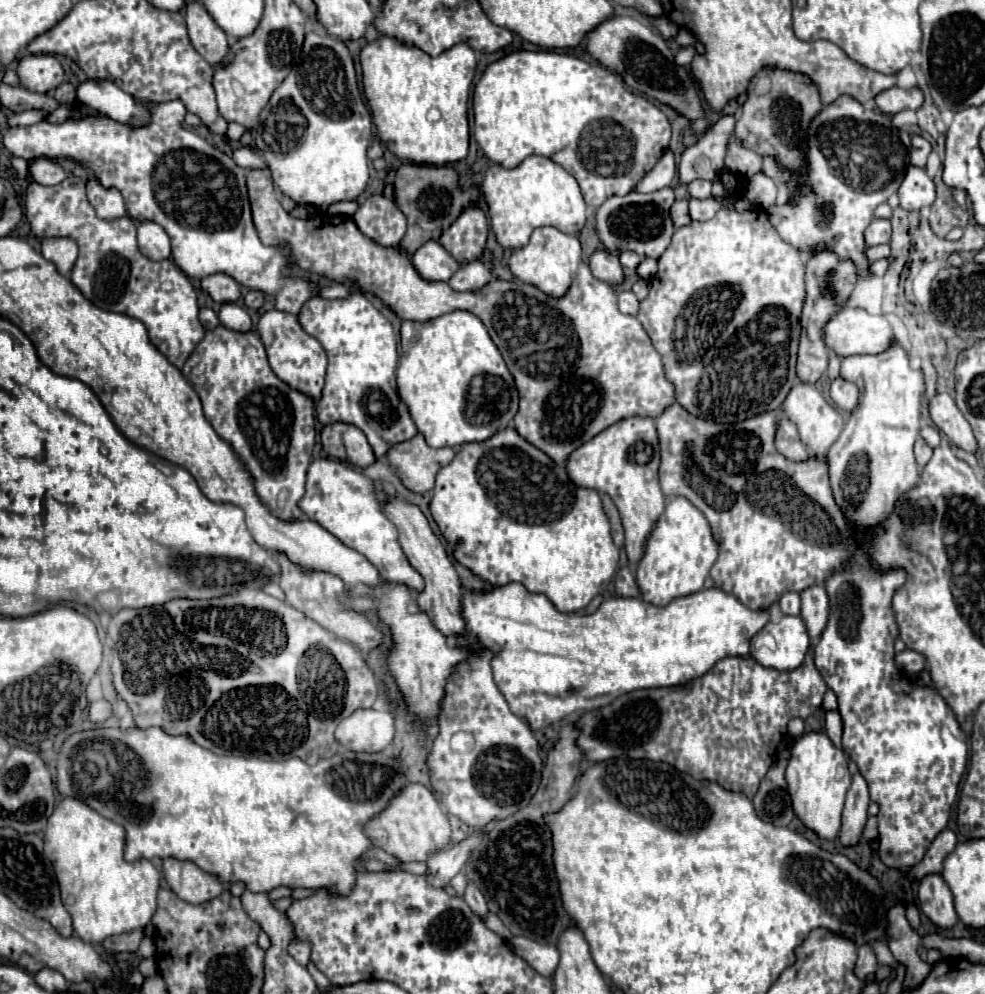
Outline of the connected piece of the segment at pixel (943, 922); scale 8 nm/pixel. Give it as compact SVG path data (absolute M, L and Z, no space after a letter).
M928 874L922 878L920 888L918 888L918 900L922 912L938 926L944 930L950 930L958 922L958 914L954 910L954 900L952 892L942 880L940 874Z

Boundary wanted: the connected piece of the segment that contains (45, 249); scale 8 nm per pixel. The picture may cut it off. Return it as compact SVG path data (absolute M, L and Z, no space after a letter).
M46 238L42 240L42 256L54 262L60 274L70 276L78 258L78 246L72 238Z

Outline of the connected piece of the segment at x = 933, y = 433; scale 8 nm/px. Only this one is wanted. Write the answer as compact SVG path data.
M924 426L922 430L920 430L920 436L926 440L926 444L928 446L938 446L940 444L940 430L936 428L936 426Z

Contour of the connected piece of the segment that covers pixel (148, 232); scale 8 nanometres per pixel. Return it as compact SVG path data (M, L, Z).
M140 222L138 224L138 246L144 256L150 260L166 260L170 258L170 238L166 230L156 222Z

